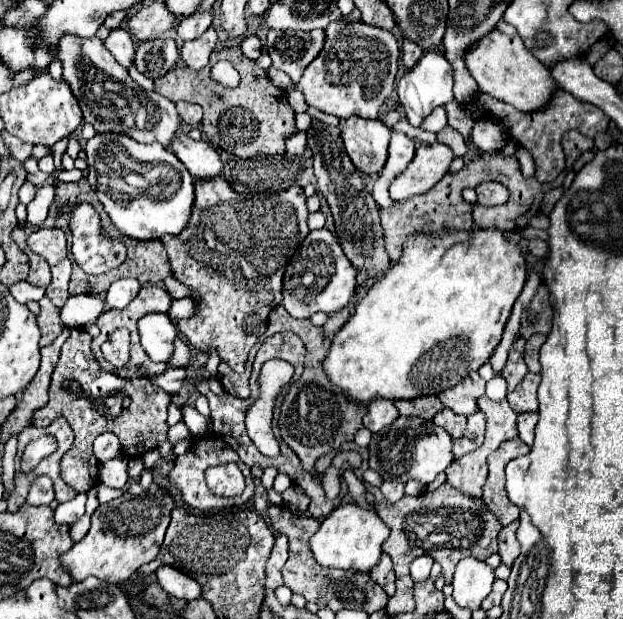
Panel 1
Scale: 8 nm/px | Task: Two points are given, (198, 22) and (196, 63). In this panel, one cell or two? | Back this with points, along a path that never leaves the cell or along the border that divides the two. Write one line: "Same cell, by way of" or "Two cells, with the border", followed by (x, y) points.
Two cells, with the border (185, 41), (193, 41), (193, 39), (197, 39), (197, 37), (200, 37), (205, 31), (207, 31), (207, 29), (210, 26), (214, 25)

